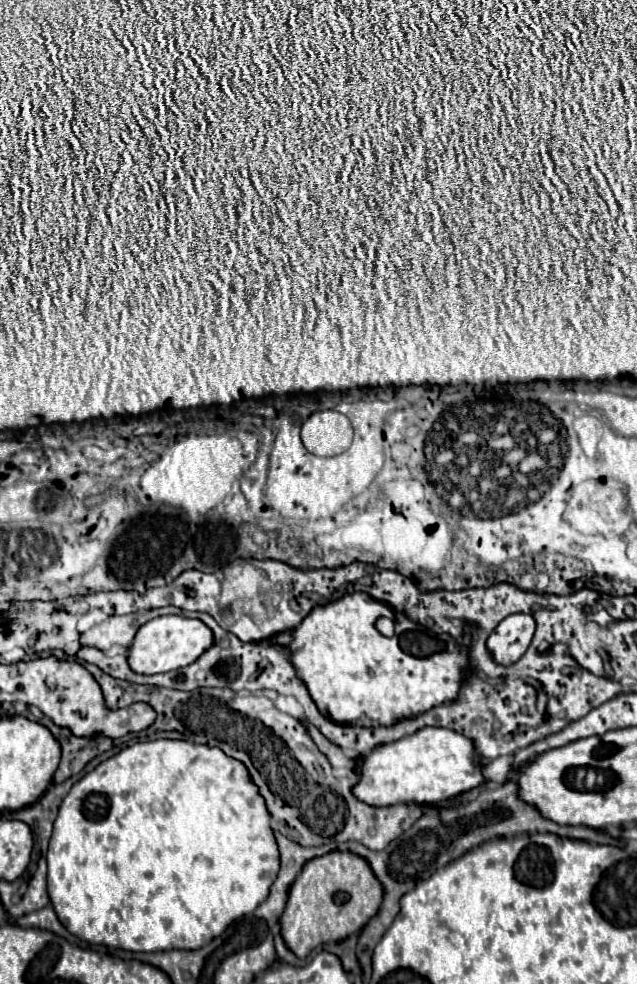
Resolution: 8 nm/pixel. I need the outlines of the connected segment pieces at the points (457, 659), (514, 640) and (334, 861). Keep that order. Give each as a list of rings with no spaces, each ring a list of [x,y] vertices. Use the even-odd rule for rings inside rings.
[[[361,591],[313,607],[313,611],[291,631],[291,635],[293,641],[287,645],[287,651],[299,681],[309,689],[319,713],[341,725],[393,725],[399,719],[415,717],[435,705],[449,703],[457,697],[463,681],[463,669],[469,665],[467,647],[459,647],[451,635],[427,633],[419,623],[409,621],[401,613],[395,615],[389,605],[375,601]],[[377,617],[395,619],[395,637],[387,639],[375,629],[373,623]]]
[[[515,613],[503,619],[487,639],[487,649],[495,663],[513,665],[523,657],[535,633],[535,621],[531,615]]]
[[[331,851],[323,857],[315,857],[305,863],[289,889],[289,899],[279,919],[281,937],[299,959],[305,959],[315,947],[329,941],[343,941],[361,931],[377,913],[381,899],[381,883],[365,859],[349,851]]]

